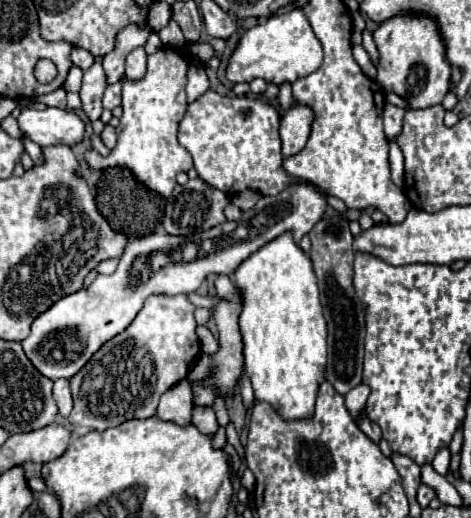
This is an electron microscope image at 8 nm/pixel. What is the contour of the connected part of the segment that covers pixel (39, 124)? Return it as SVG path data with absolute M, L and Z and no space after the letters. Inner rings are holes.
M26 107L22 109L16 121L22 137L28 137L40 147L76 145L84 139L82 119L66 109L46 107L44 111L38 111L38 109Z

